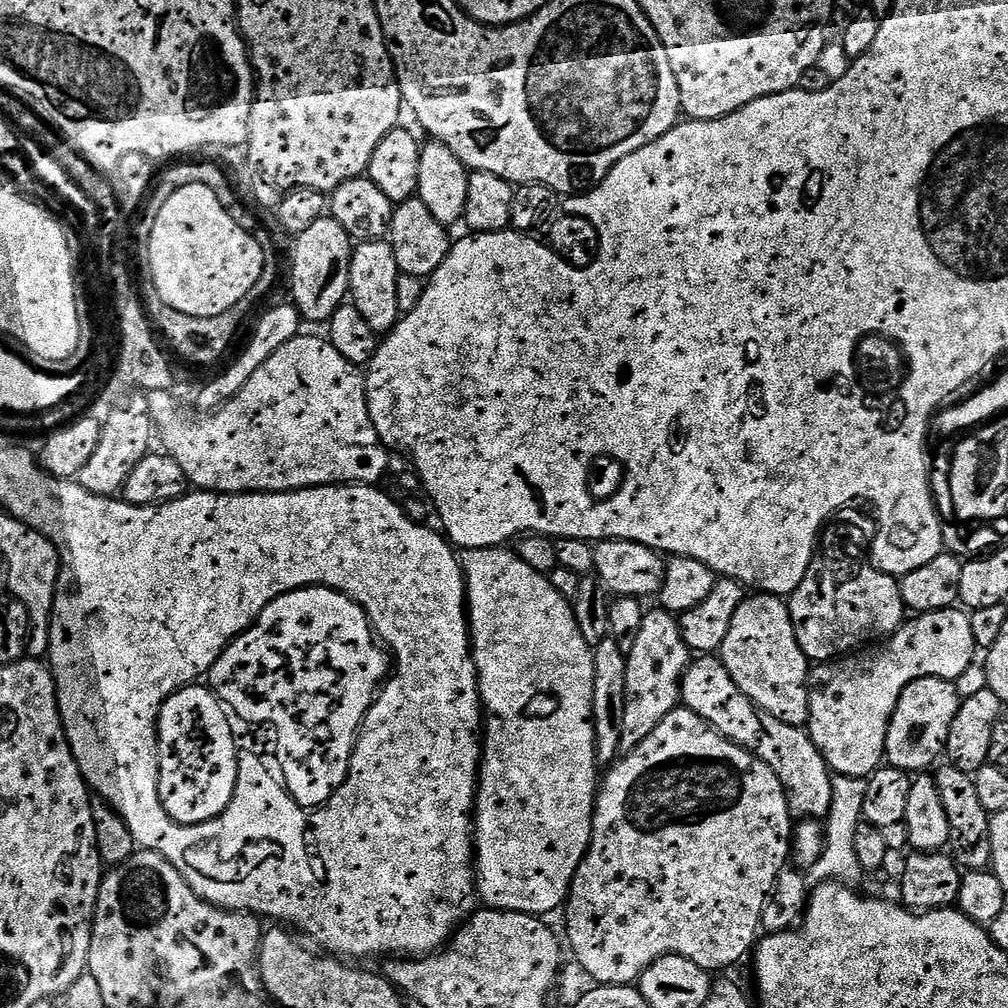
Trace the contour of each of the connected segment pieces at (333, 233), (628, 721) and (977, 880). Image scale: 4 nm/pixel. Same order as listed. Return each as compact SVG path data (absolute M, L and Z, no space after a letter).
M321 218L314 221L302 235L295 237L294 244L296 244L296 253L292 256L291 303L296 305L305 321L328 322L350 296L350 262L352 261L354 240L336 219Z
M663 610L645 611L641 630L626 662L626 714L622 718L620 747L637 748L681 703L680 680L690 663L690 650L684 641L679 619Z
M946 764L944 768L935 773L936 785L942 796L942 804L946 808L947 817L950 820L951 838L950 854L959 867L970 870L982 870L985 872L964 872L960 881L959 911L971 918L976 924L990 926L1006 910L1006 894L1002 890L1002 882L998 882L996 873L986 870L992 861L992 847L989 842L989 830L991 828L990 814L980 805L980 799L976 793L973 777L957 767Z

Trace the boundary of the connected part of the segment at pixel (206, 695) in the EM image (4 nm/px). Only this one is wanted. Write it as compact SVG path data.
M206 682L176 694L160 715L158 760L161 765L169 764L169 768L157 771L157 794L166 814L178 826L198 826L218 818L230 806L240 761L234 754L226 720L220 714L224 710L222 694L210 690Z

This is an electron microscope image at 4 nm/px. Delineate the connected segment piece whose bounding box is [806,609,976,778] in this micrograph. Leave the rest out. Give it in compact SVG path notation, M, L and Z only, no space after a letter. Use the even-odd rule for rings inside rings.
M951 609L940 610L917 615L916 620L909 619L900 625L899 630L885 643L880 657L852 654L847 659L840 658L835 662L817 663L811 669L808 678L808 723L806 731L823 754L829 769L838 776L872 775L881 767L885 759L884 743L888 733L888 718L896 709L898 698L910 682L921 680L927 676L937 676L953 682L958 679L974 661L974 636L970 632L956 632L956 622L951 618Z

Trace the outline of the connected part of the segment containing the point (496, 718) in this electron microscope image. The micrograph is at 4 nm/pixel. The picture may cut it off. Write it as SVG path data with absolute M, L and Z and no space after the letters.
M507 547L498 548L470 548L463 553L462 567L464 579L466 581L466 603L468 605L468 626L472 633L472 657L476 663L476 677L480 679L480 702L482 712L486 719L482 724L482 755L480 758L480 779L476 790L476 806L474 809L474 867L476 869L476 891L479 899L484 900L489 909L502 912L527 912L529 914L545 914L552 912L556 907L563 905L568 898L568 891L572 885L574 874L578 866L584 860L584 855L588 852L588 843L592 840L592 817L596 811L596 794L598 791L598 776L596 780L596 768L598 769L598 753L596 751L596 731L594 730L594 720L592 719L592 699L594 698L594 658L592 657L593 645L582 634L582 630L576 621L576 613L570 600L558 592L551 584L549 577L543 572L534 570L515 551L507 552Z

